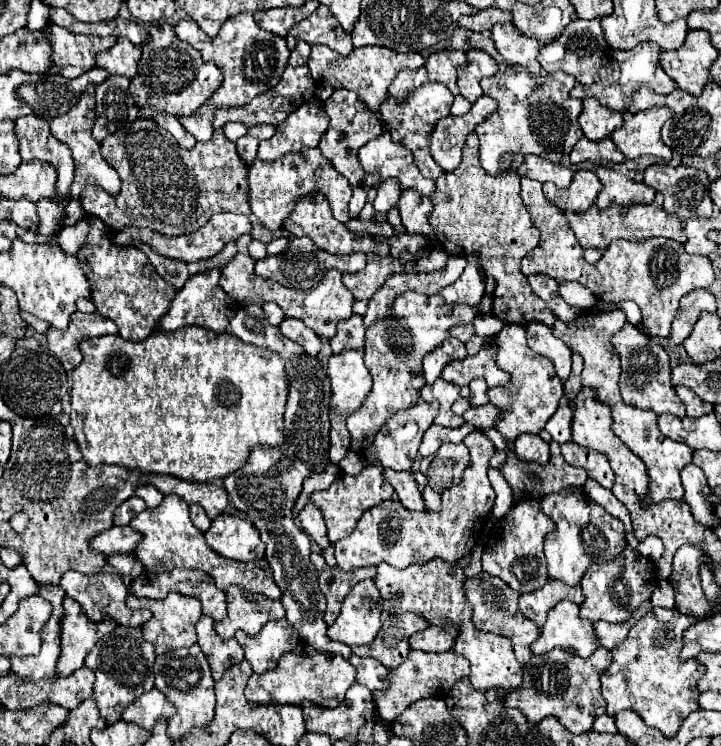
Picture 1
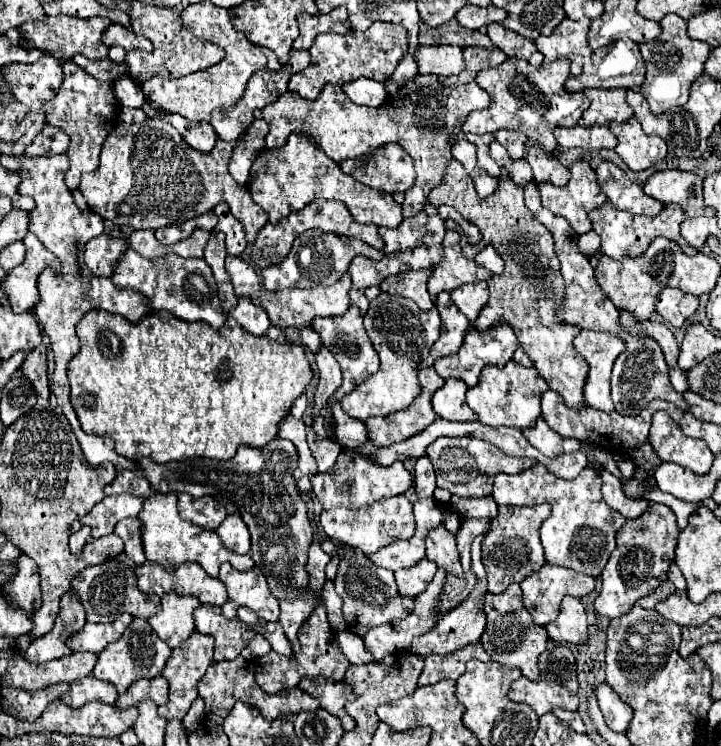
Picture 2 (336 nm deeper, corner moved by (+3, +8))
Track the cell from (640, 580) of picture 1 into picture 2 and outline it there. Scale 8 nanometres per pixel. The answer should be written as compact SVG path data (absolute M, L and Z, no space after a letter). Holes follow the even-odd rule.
M651 504L647 512L643 512L635 520L627 520L617 532L617 548L611 552L607 568L601 572L603 588L593 602L597 614L605 618L617 618L627 614L633 604L651 594L661 582L667 580L667 570L671 560L675 558L679 528L675 514L665 504Z

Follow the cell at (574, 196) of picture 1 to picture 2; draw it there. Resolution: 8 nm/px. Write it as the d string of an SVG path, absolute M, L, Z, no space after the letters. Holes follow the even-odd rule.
M579 160L571 166L571 180L567 186L557 188L553 184L537 184L543 206L557 216L563 216L577 234L585 234L591 230L591 222L587 214L605 202L605 194L601 192L595 170Z

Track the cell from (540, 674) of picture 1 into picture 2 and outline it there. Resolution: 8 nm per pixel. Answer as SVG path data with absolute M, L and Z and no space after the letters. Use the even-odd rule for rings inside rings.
M555 646L551 650L545 650L539 656L539 672L541 672L541 678L537 682L527 680L527 678L519 678L517 682L513 682L509 688L509 698L513 702L529 704L537 716L543 716L543 714L551 712L553 708L577 710L579 682L577 682L577 666L575 666L573 652L567 646Z

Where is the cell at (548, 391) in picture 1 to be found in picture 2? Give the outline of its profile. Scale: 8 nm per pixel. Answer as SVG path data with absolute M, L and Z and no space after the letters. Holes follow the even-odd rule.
M509 362L505 368L485 368L483 372L481 372L481 378L479 378L479 384L475 386L475 388L469 388L467 390L467 404L469 404L469 408L479 416L477 420L481 422L481 424L489 424L491 428L501 428L501 426L511 426L511 428L531 428L535 422L537 422L537 418L539 418L539 414L541 414L541 394L545 392L545 390L549 390L549 386L547 386L547 382L539 376L539 372L535 370L535 368L525 368L525 366L521 366L521 364L517 364L517 362Z

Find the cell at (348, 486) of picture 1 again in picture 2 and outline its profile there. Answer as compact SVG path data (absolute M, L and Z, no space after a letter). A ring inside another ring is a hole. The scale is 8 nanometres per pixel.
M349 448L341 450L341 454L337 456L337 462L333 464L331 470L327 470L323 474L315 474L311 478L313 492L325 510L341 508L341 506L355 510L355 508L367 506L371 502L377 502L381 498L399 496L411 486L411 482L413 482L413 476L401 462L395 462L391 466L379 466L379 464L373 464L367 456L361 456L359 452L349 450Z

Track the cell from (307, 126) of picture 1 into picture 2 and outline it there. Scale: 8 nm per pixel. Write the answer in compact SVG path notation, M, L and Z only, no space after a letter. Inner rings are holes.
M477 82L459 86L425 86L407 100L387 100L377 108L353 104L341 90L341 86L325 84L317 100L305 100L295 92L285 92L275 104L263 108L263 118L269 124L267 148L281 148L291 132L313 138L329 158L341 162L345 158L357 158L379 148L387 142L401 144L413 158L417 180L403 200L403 218L415 216L423 210L423 202L429 190L445 176L445 164L451 160L451 144L457 138L467 114L479 108L489 108L489 94L479 88Z

